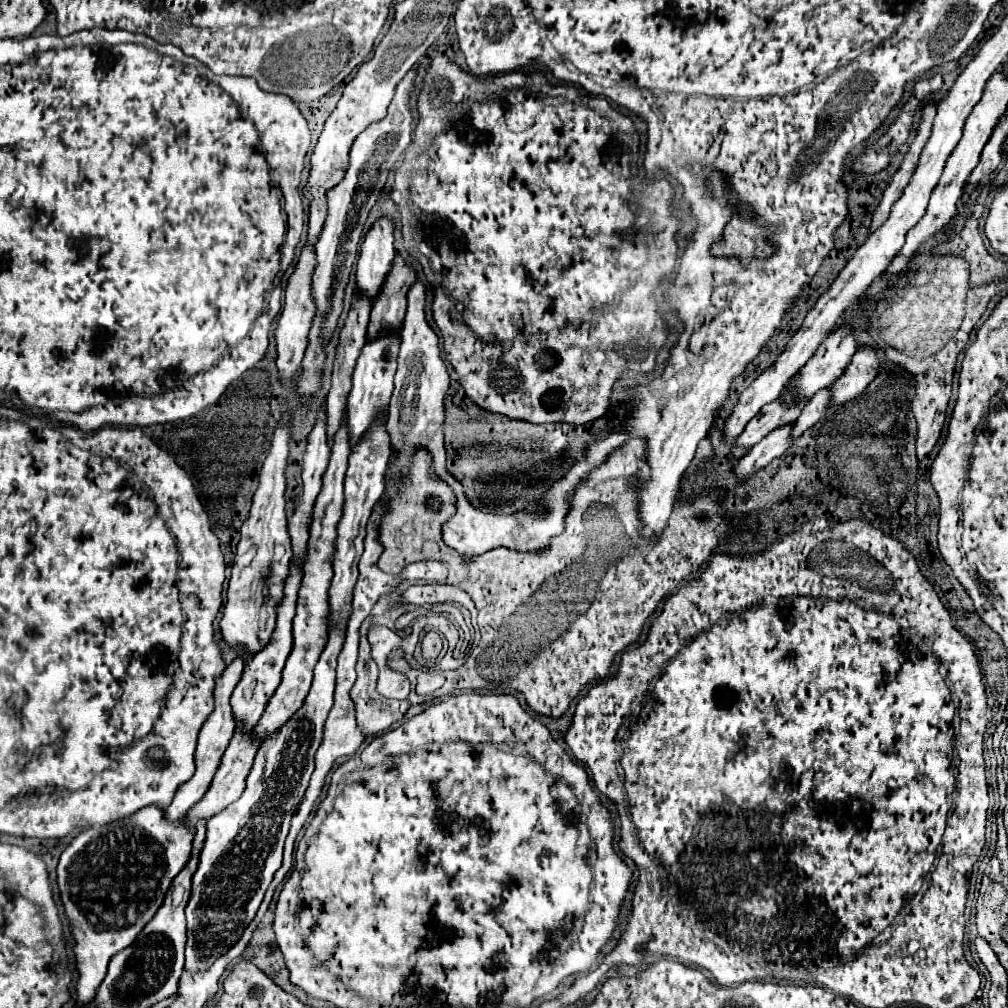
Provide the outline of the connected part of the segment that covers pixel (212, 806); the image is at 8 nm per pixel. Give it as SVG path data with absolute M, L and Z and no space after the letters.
M237 727L235 735L233 735L233 739L231 739L231 743L229 743L229 747L227 747L223 759L221 759L221 765L219 765L219 769L217 769L217 773L215 773L215 777L213 777L213 781L211 781L209 791L205 793L203 801L199 801L199 805L195 805L195 809L189 809L187 817L183 819L185 825L195 827L197 821L209 821L215 813L223 811L231 801L239 799L239 793L243 793L243 785L245 785L245 779L247 779L247 775L249 775L251 761L253 761L255 753L257 753L257 747L259 747L259 743L251 739L251 733L243 733L243 731Z

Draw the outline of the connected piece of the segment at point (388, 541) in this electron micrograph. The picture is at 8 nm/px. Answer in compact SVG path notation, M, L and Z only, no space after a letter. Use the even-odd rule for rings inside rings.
M417 445L409 459L411 465L403 471L401 477L395 477L391 471L397 465L397 461L399 461L399 453L391 449L389 465L385 471L385 493L389 501L381 521L383 553L377 561L377 567L381 571L385 571L385 567L405 567L409 561L417 561L417 559L433 559L433 539L441 539L439 535L443 533L443 525L457 511L457 497L445 481L437 479L429 449ZM427 497L437 497L441 501L441 511L433 513L425 509Z

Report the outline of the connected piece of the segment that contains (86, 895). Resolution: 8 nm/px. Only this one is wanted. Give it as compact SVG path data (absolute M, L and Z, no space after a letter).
M151 805L147 809L141 809L139 813L129 815L127 819L119 819L103 827L91 827L79 833L63 851L57 865L57 885L61 903L65 907L65 915L69 919L71 937L75 941L73 953L79 973L75 985L75 1007L83 1007L95 997L97 987L107 975L109 959L115 953L129 947L137 939L141 929L153 919L153 915L163 903L163 897L173 877L183 869L183 865L189 859L191 841L193 833L187 833L187 829L183 829L183 823L167 825L167 821L163 821L163 809L155 809L155 805Z

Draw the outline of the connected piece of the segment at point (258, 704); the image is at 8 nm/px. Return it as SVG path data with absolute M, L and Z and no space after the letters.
M291 561L291 573L287 577L287 587L285 587L285 597L283 597L283 603L279 605L277 609L277 627L275 627L275 633L271 637L271 643L265 645L255 657L251 657L251 661L245 665L245 671L243 671L243 677L239 681L239 685L235 687L233 695L231 695L231 707L233 707L233 719L237 725L241 725L243 729L253 729L263 711L265 711L265 705L267 701L271 699L271 695L275 693L275 689L279 687L281 683L281 671L285 667L285 661L287 661L287 655L291 653L291 647L293 647L293 635L291 635L291 621L295 617L295 601L297 601L297 589L301 585L301 571L295 569L295 563Z

